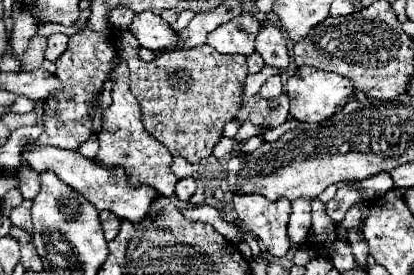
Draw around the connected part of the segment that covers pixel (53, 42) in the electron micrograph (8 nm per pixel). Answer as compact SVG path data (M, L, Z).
M55 33L49 37L47 41L47 49L45 49L45 59L47 61L57 61L61 57L61 53L67 49L67 35L63 33Z

